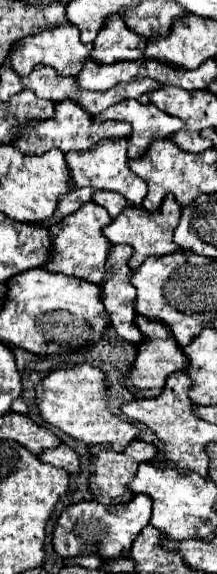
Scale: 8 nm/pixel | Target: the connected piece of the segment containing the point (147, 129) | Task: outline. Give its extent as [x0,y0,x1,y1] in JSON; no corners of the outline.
[96,99,184,159]

